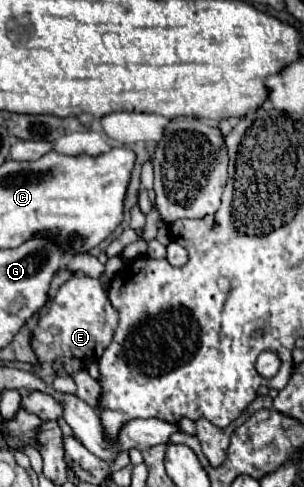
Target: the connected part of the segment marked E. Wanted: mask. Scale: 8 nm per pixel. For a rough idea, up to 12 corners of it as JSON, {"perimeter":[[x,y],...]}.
{"perimeter":[[74,273],[34,329],[32,349],[76,373],[110,345],[118,313]]}

